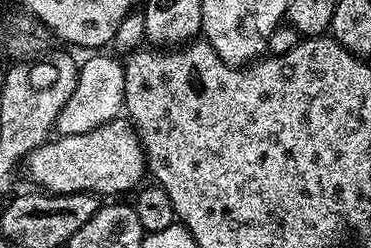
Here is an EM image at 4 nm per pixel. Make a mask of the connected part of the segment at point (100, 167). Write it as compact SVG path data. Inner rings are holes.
M120 117L101 125L97 129L89 129L89 133L76 135L59 135L47 140L33 153L29 153L25 160L25 175L32 179L36 188L49 191L53 195L61 193L89 193L100 197L123 197L126 191L134 192L144 182L147 171L147 156L143 153L143 146L134 127L126 118Z

